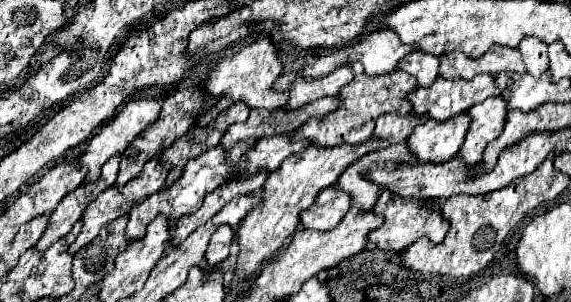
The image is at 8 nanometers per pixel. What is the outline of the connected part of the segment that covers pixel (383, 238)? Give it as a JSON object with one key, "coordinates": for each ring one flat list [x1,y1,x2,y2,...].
{"coordinates":[[387,189,381,193,381,197,373,209,381,217,385,217,385,223,375,233,371,233,369,241,375,243,379,249,385,249,385,251,387,249,403,251,421,237,429,237,433,243,439,243,445,239,445,235,449,231,449,221,443,217,441,207,425,207,425,205,421,205,419,199,399,197,397,193,387,193]]}

